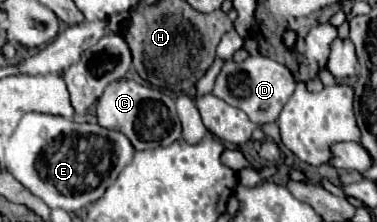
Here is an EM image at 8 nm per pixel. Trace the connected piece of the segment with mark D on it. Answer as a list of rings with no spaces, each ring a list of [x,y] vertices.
[[[263,55],[247,57],[243,63],[227,61],[213,87],[213,95],[227,101],[229,105],[245,111],[247,117],[257,125],[273,123],[279,117],[287,99],[293,95],[293,91],[295,91],[295,79],[293,79],[291,71],[285,65],[281,65],[269,57],[263,57]]]

